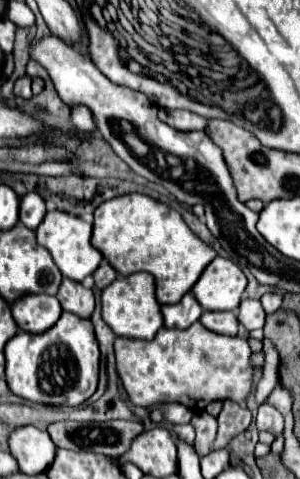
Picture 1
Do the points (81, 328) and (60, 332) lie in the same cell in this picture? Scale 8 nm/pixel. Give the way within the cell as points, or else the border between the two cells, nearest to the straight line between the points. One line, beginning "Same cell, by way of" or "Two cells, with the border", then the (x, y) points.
Same cell, by way of (63, 336)

